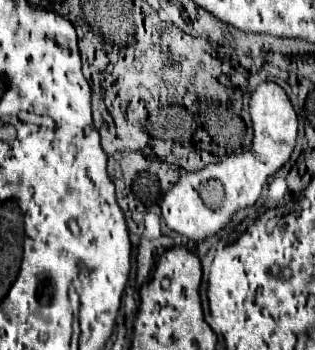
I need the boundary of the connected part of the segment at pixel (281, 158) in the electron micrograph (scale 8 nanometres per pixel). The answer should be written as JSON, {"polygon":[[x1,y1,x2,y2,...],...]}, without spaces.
{"polygon":[[272,81,260,83,250,93,250,119,252,119,252,143,248,149,230,153,198,171,188,171,166,191,160,199,160,213,166,225,192,239,204,241,216,235,230,223,234,211,254,205,262,193,264,183,272,173,276,173,292,155,298,133,298,119,292,109,290,99]]}

